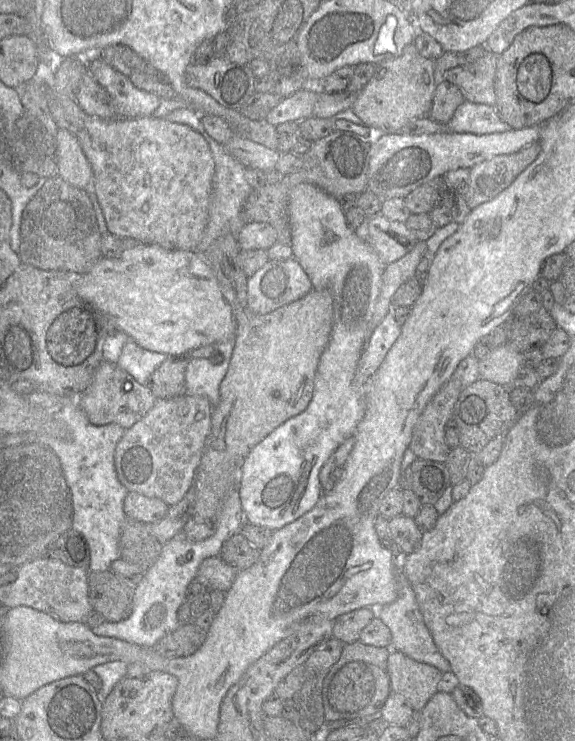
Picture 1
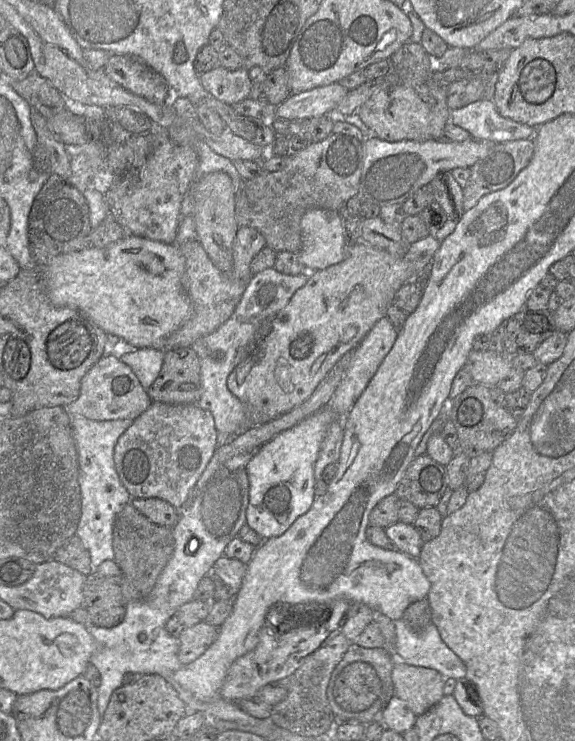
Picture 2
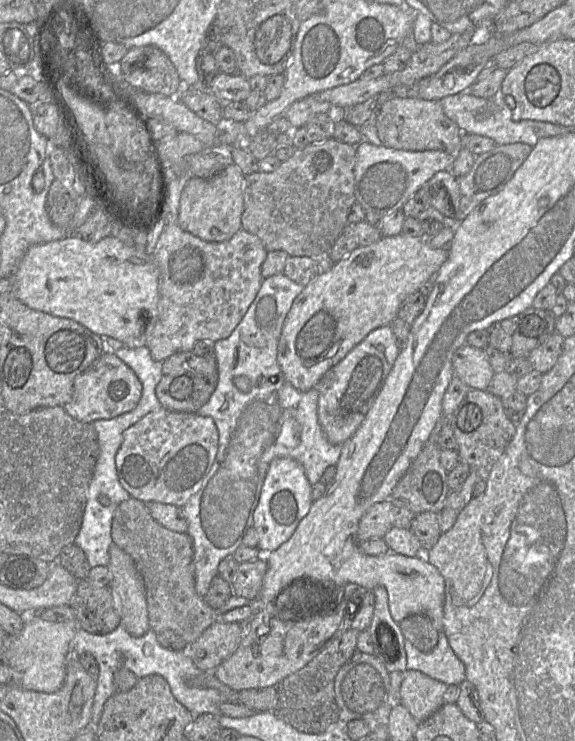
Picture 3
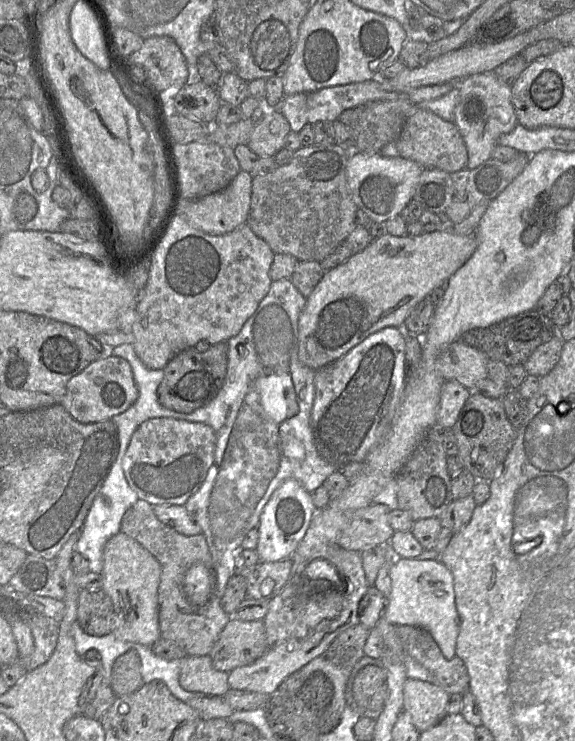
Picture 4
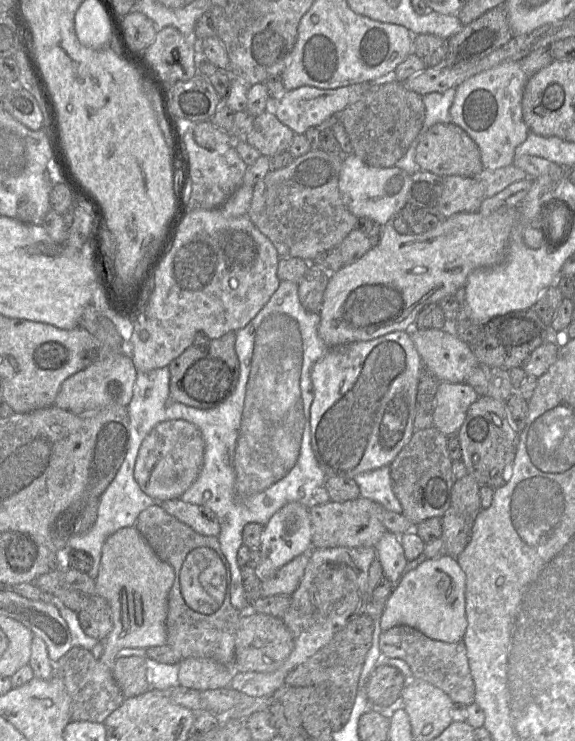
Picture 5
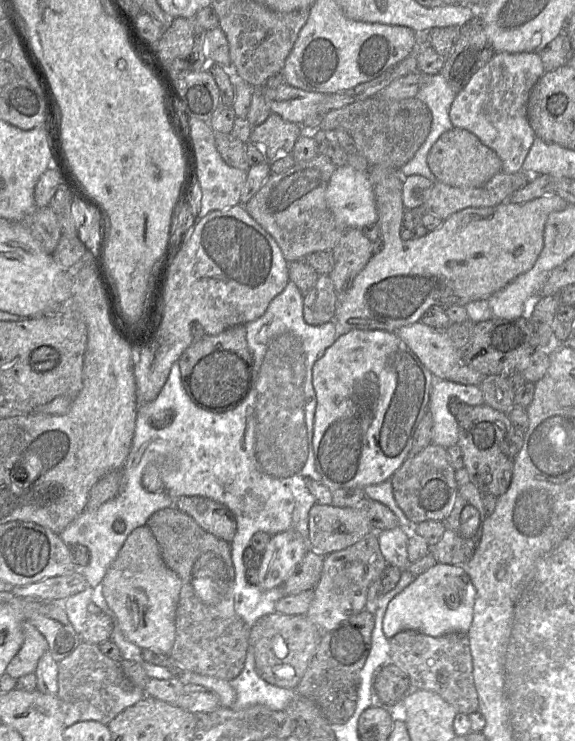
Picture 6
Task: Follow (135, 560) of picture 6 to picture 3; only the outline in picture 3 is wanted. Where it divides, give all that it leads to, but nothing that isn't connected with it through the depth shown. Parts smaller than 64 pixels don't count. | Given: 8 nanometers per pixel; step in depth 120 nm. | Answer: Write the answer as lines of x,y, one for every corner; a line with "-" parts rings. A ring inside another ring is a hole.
112,542
109,547
110,589
118,604
121,625
135,637
150,630
143,579
130,555

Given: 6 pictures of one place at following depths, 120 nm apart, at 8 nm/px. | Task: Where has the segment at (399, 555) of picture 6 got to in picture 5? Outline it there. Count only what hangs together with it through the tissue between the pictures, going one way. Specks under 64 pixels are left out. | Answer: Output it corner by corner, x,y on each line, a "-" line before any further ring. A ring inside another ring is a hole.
386,531
376,544
375,549
384,577
392,584
397,584
408,562
399,535

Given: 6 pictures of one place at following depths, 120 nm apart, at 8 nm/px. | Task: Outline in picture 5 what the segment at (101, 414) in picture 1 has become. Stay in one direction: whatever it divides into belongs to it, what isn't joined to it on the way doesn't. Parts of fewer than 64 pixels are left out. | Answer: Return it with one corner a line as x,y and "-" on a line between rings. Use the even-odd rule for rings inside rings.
124,353
107,355
66,379
56,396
54,405
76,415
94,415
111,406
128,406
133,396
137,369
132,358

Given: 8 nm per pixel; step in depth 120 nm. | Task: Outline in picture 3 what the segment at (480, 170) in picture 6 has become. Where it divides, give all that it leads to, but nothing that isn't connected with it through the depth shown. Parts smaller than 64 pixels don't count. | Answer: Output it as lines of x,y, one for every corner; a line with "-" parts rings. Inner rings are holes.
395,97
384,101
374,116
377,134
382,145
399,150
440,150
456,155
462,148
462,131
448,118
438,100

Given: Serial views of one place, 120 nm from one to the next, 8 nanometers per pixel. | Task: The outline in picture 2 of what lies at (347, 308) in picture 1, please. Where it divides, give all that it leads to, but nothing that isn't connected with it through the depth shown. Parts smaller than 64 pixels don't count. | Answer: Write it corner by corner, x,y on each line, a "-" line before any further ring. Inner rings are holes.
312,208
301,219
298,257
306,272
324,270
347,256
344,220
338,211
-
324,407
303,419
295,426
277,434
256,449
250,456
246,464
246,472
249,480
249,502
246,510
246,523
263,540
282,535
299,516
310,509
315,498
314,464
327,429
337,418
329,407

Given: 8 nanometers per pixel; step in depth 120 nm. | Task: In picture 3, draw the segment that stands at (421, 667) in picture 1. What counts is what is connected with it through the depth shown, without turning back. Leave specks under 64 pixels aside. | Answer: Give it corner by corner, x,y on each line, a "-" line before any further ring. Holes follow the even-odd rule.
407,670
401,685
401,704
421,723
444,704
447,687
420,671

